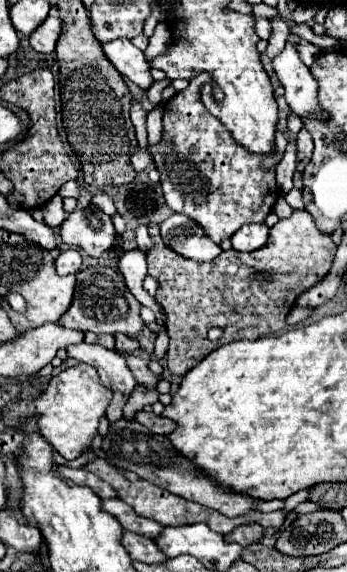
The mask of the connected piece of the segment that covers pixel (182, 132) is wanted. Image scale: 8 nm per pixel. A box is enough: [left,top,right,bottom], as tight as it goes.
[149,73,281,243]

